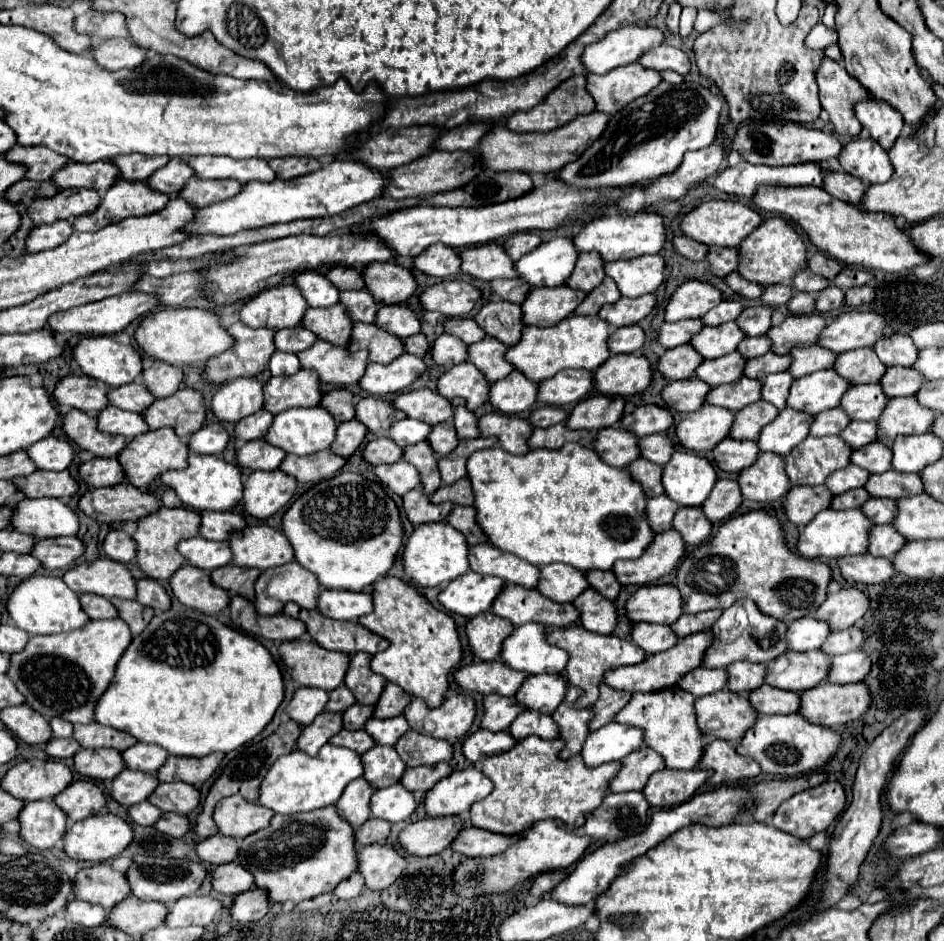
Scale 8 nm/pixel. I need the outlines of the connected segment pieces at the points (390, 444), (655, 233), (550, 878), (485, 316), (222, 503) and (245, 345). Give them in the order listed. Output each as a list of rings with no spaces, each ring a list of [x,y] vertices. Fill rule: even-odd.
[[[381,437],[381,439],[373,439],[367,443],[365,451],[363,451],[367,461],[389,461],[395,463],[403,457],[403,447],[399,447],[395,441],[391,441],[389,437]]]
[[[641,211],[633,217],[623,213],[611,213],[599,219],[593,219],[589,225],[581,229],[581,233],[575,237],[575,247],[579,251],[597,251],[605,261],[619,261],[619,259],[633,259],[641,255],[655,255],[663,249],[667,237],[665,237],[665,225],[663,217],[659,213]]]
[[[547,871],[547,873],[541,873],[541,875],[537,875],[537,879],[533,881],[533,885],[531,885],[531,895],[535,895],[535,897],[543,897],[545,893],[549,893],[559,881],[563,881],[565,879],[565,875],[561,873],[561,871]]]
[[[489,301],[475,315],[475,321],[485,329],[487,335],[497,337],[507,345],[515,345],[523,331],[521,305],[511,301]]]
[[[191,453],[189,467],[179,469],[179,471],[167,471],[159,479],[171,485],[171,489],[179,495],[185,507],[191,507],[197,511],[229,511],[229,509],[211,509],[211,507],[235,507],[243,499],[241,467],[215,455]]]
[[[237,321],[227,331],[235,337],[235,345],[227,353],[221,353],[219,357],[213,357],[205,367],[205,379],[209,383],[215,383],[215,385],[223,385],[223,383],[233,381],[237,377],[255,377],[255,375],[263,373],[267,369],[267,363],[269,363],[271,355],[275,353],[275,343],[273,343],[273,337],[277,333],[275,329],[267,329],[267,327],[253,329],[253,327]]]

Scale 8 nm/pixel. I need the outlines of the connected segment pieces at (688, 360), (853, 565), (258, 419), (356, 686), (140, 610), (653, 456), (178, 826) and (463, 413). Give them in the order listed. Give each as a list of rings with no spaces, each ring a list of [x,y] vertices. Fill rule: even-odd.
[[[687,343],[687,345],[681,345],[681,347],[669,349],[661,357],[657,371],[671,381],[687,379],[687,377],[695,375],[695,369],[701,363],[703,363],[703,357],[699,357],[699,353],[695,349],[691,349],[691,345]]]
[[[871,553],[863,555],[851,555],[839,559],[841,575],[847,583],[883,583],[889,581],[897,571],[893,567],[893,561],[887,557],[873,557]]]
[[[261,409],[259,413],[255,413],[251,417],[245,417],[243,421],[239,421],[235,425],[235,437],[243,439],[243,441],[261,439],[269,431],[271,423],[273,423],[273,413],[267,413],[265,409]]]
[[[355,653],[345,677],[345,685],[355,693],[357,703],[365,705],[375,705],[383,693],[383,687],[387,685],[385,677],[371,671],[371,657],[373,655],[369,653]]]
[[[113,599],[113,605],[119,609],[119,617],[127,621],[131,627],[133,637],[137,637],[153,619],[153,609],[141,605],[139,601],[127,601],[127,599]]]
[[[657,433],[657,435],[651,435],[651,437],[643,437],[639,441],[639,447],[641,447],[641,455],[657,465],[667,465],[673,451],[675,451],[675,445],[673,441],[663,435],[663,433]]]
[[[163,813],[163,817],[155,823],[155,827],[165,833],[165,835],[171,835],[175,839],[181,839],[189,833],[191,829],[191,823],[187,819],[187,815],[179,815],[179,813]]]
[[[455,397],[453,401],[453,411],[455,411],[455,427],[457,427],[457,433],[461,439],[469,439],[469,437],[479,437],[481,431],[479,431],[479,425],[477,425],[477,417],[473,411],[467,409],[465,405],[465,399],[461,397]]]

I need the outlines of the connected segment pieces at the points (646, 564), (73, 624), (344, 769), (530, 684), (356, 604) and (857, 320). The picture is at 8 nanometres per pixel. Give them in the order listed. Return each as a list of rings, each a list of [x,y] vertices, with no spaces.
[[[675,529],[663,531],[657,533],[643,557],[635,561],[617,561],[613,571],[623,585],[647,585],[669,575],[685,557],[685,547],[683,537]]]
[[[33,575],[25,579],[11,595],[7,603],[7,611],[11,619],[17,623],[19,629],[27,631],[29,635],[53,635],[63,631],[75,631],[81,629],[89,617],[81,607],[79,595],[71,591],[61,577],[43,577]]]
[[[327,743],[317,757],[311,757],[305,751],[297,749],[289,755],[279,757],[275,761],[275,765],[269,769],[269,773],[261,785],[259,803],[281,815],[329,807],[329,805],[335,805],[337,799],[341,797],[343,789],[353,779],[359,779],[361,775],[363,775],[361,755],[347,747],[335,747],[335,745]]]
[[[529,675],[515,697],[527,709],[539,709],[539,713],[549,713],[551,715],[561,705],[561,701],[565,699],[567,689],[569,689],[569,683],[565,681],[563,675]]]
[[[323,589],[319,595],[319,611],[331,619],[355,621],[361,615],[373,611],[371,589],[347,591],[347,589]]]
[[[849,311],[839,315],[821,333],[819,345],[835,353],[873,347],[885,337],[887,319],[875,311]]]

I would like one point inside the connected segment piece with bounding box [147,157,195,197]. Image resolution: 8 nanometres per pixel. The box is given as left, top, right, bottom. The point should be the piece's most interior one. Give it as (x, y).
(176, 173)

